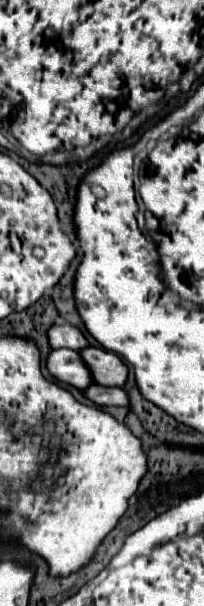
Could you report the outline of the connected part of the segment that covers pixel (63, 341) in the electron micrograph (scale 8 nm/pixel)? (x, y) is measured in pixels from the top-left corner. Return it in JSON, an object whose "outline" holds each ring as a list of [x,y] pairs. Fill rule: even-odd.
{"outline":[[[56,323],[50,327],[48,331],[48,337],[50,337],[50,345],[52,349],[60,349],[60,347],[68,347],[68,349],[74,349],[74,351],[82,351],[88,347],[88,341],[86,337],[82,335],[82,331],[78,327],[72,327],[68,323]]]}

